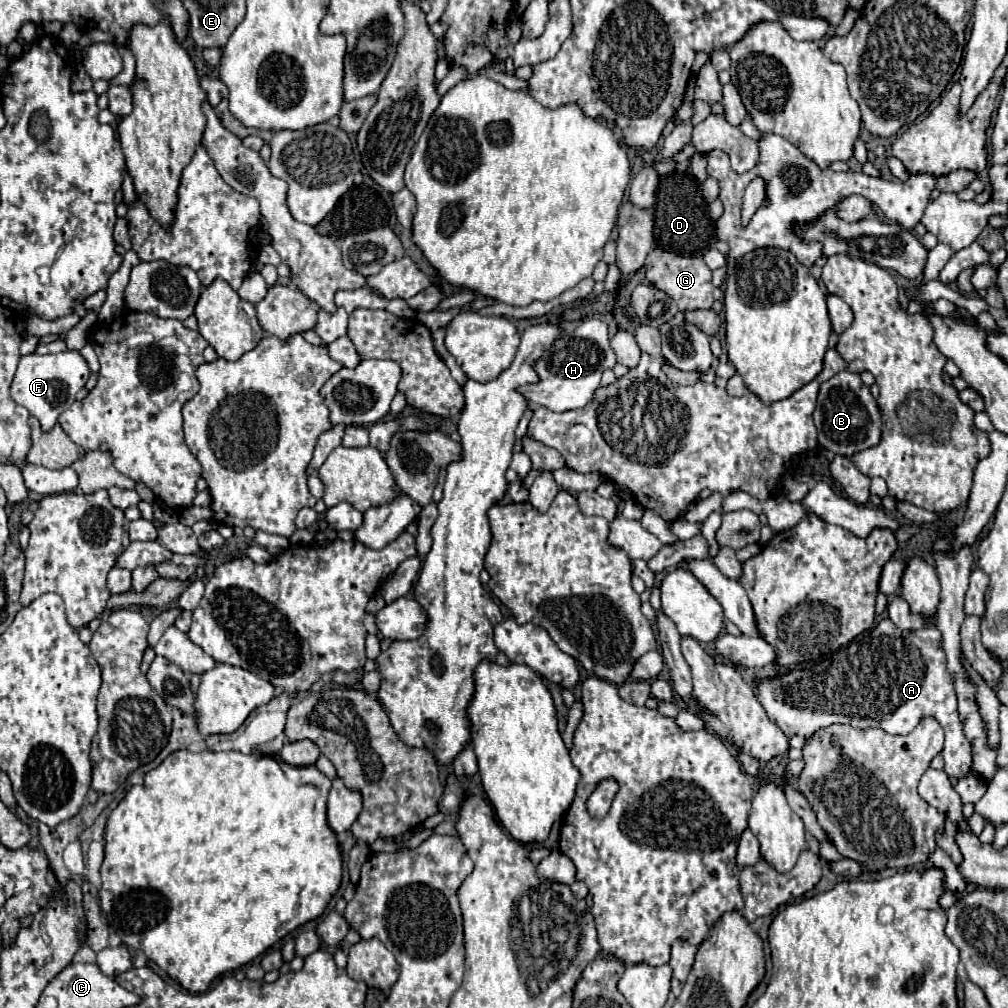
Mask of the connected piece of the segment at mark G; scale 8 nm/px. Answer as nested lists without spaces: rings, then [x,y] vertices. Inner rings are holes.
[[[655,243],[653,251],[647,257],[647,281],[657,287],[659,291],[667,293],[677,305],[679,311],[695,311],[695,309],[711,309],[713,305],[713,283],[711,283],[711,269],[705,265],[701,255],[681,255],[675,251],[661,249],[659,243]]]

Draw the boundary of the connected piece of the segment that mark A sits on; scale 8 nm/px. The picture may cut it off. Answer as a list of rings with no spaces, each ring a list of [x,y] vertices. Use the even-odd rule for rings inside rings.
[[[883,619],[865,635],[859,635],[831,657],[811,669],[793,669],[755,683],[755,697],[769,719],[787,735],[809,737],[831,723],[847,723],[859,729],[881,727],[891,735],[913,731],[923,715],[935,717],[945,729],[945,773],[965,777],[972,771],[972,749],[957,717],[953,681],[945,673],[945,653],[937,627],[903,631],[893,621]]]

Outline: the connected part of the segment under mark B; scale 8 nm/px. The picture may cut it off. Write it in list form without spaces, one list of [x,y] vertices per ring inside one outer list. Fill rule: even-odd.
[[[841,371],[821,385],[817,407],[813,411],[813,421],[817,427],[817,441],[821,449],[827,449],[835,455],[849,457],[861,449],[877,445],[877,441],[881,439],[881,413],[879,413],[875,399],[873,399],[873,409],[871,405],[865,405],[865,413],[863,413],[861,391],[863,391],[861,375],[851,373],[851,371]]]

